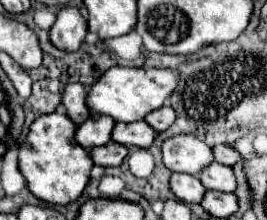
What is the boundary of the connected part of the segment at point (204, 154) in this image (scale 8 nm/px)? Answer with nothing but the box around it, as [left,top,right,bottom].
[163,134,211,176]

